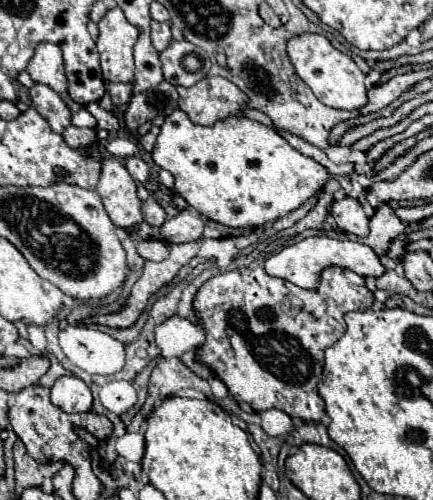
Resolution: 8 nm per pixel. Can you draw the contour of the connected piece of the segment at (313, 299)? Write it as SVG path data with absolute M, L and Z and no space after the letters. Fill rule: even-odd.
M261 266L223 272L205 282L193 302L201 324L207 330L207 340L199 348L199 360L227 384L237 402L247 402L255 412L277 408L291 418L327 424L325 402L317 392L317 382L323 372L323 352L345 334L343 314L349 310L367 310L373 302L375 298L367 290L365 280L355 272L337 266L321 272L317 290L303 290L283 278L273 278Z

